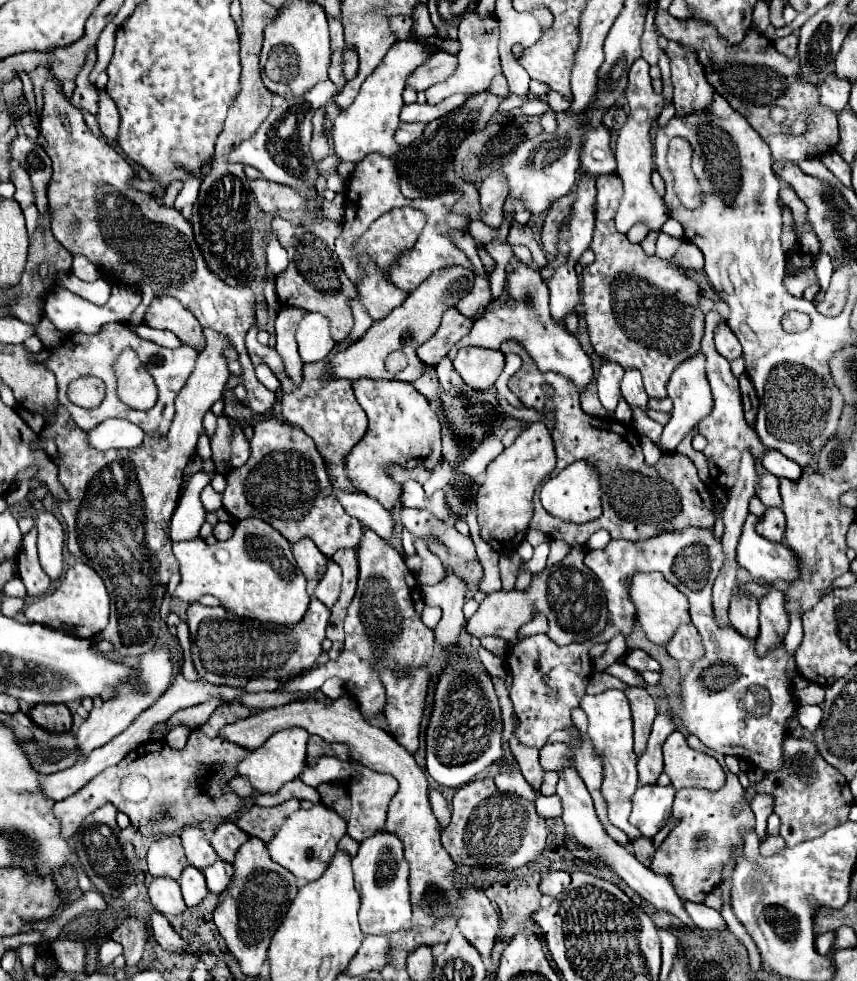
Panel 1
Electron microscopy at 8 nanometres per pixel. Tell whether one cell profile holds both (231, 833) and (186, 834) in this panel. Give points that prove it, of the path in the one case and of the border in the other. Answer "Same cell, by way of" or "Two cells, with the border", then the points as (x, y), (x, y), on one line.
Two cells, with the border (207, 832), (208, 841), (211, 843), (211, 846), (215, 849), (216, 855), (219, 855), (219, 859)

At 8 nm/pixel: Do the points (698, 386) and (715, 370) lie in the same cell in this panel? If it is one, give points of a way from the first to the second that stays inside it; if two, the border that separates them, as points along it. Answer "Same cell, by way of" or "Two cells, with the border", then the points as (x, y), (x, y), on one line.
Two cells, with the border (696, 429), (699, 422), (705, 416), (708, 416), (708, 413), (711, 413), (712, 410), (712, 392), (705, 370), (706, 358), (703, 351), (700, 351)

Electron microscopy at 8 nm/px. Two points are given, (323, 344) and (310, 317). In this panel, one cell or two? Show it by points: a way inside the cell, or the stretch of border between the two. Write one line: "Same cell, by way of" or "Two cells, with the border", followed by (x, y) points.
Same cell, by way of (311, 331)

